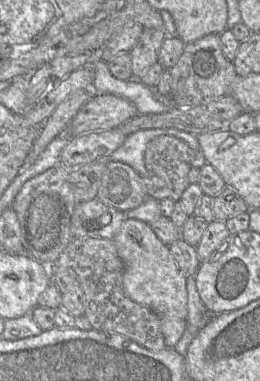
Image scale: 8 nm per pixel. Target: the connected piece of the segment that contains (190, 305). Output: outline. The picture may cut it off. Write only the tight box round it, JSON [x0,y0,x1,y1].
[174,277,214,356]

